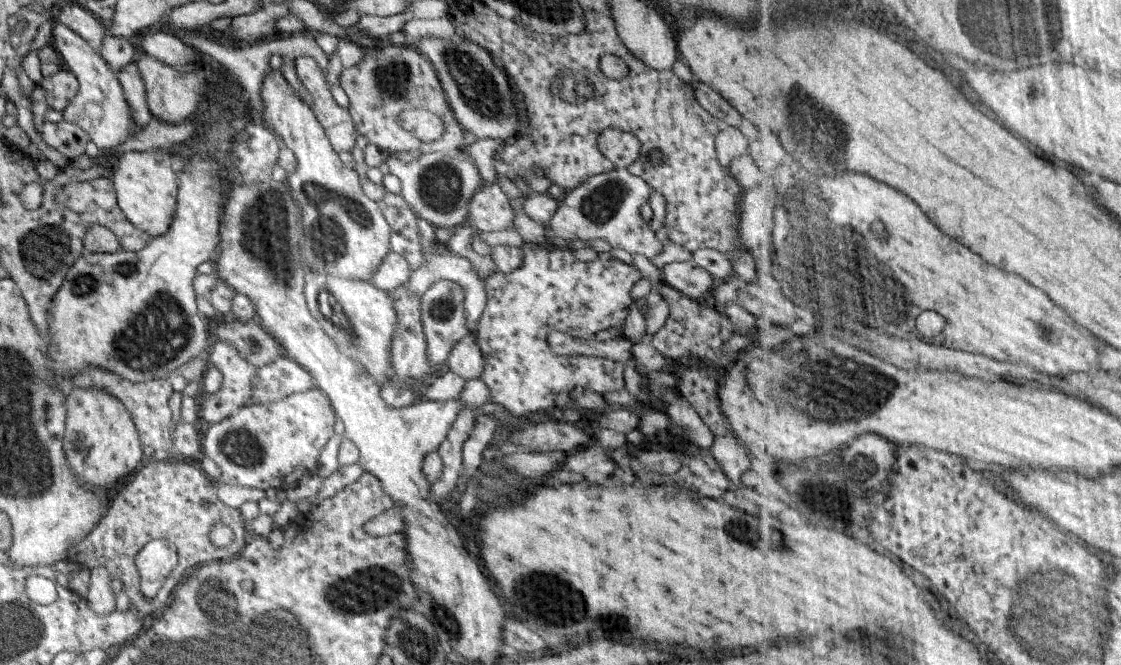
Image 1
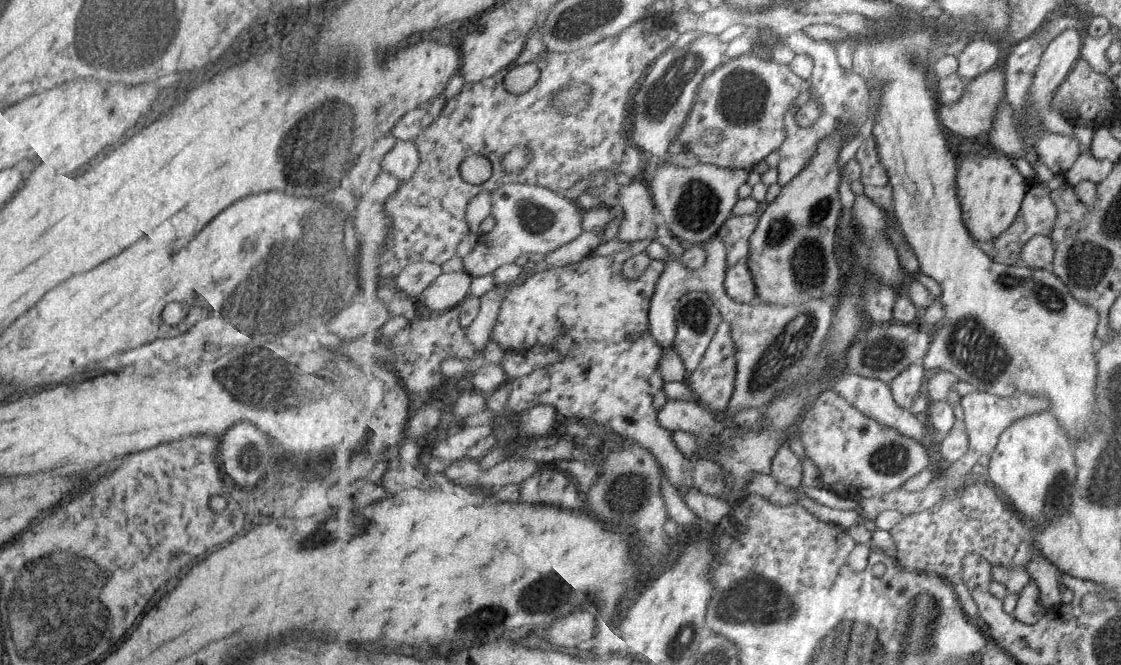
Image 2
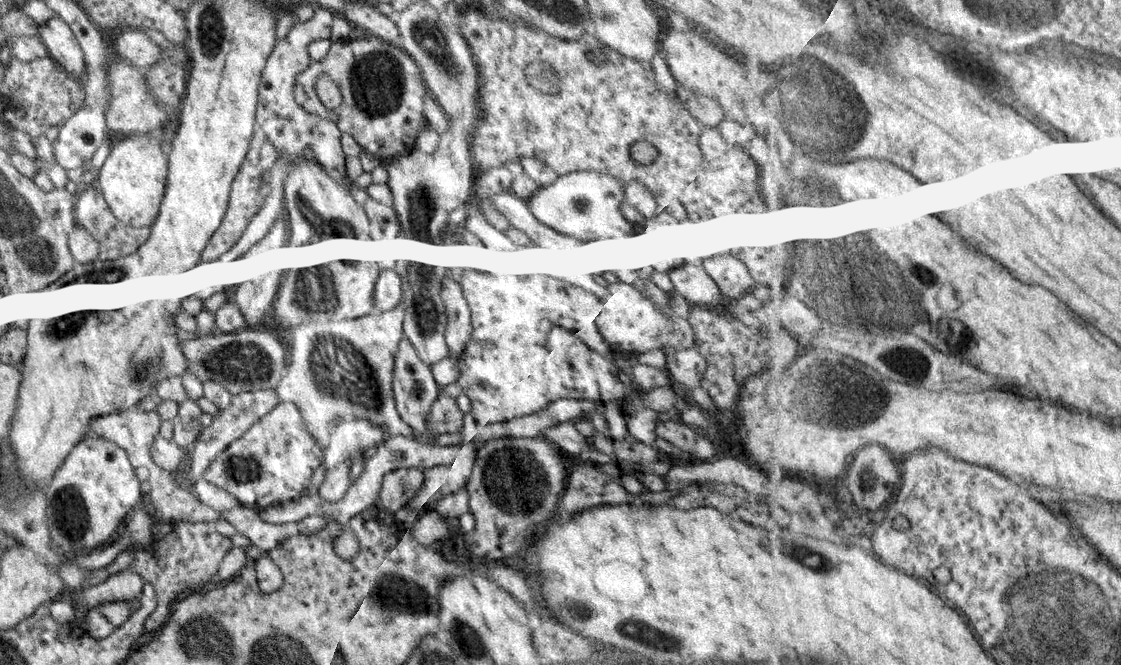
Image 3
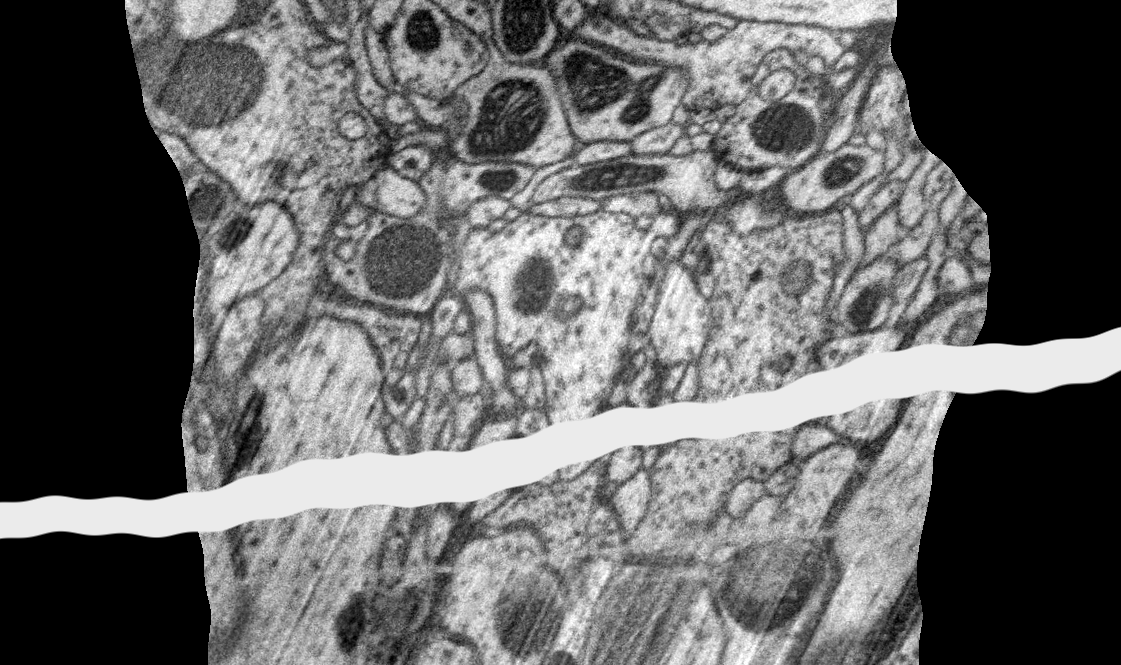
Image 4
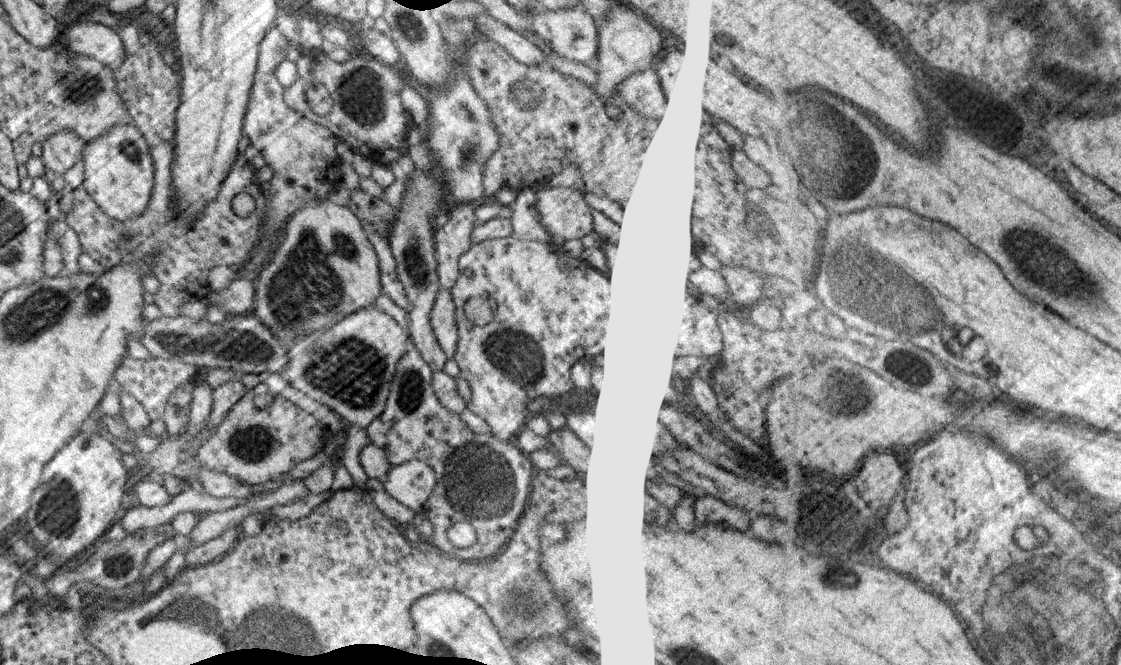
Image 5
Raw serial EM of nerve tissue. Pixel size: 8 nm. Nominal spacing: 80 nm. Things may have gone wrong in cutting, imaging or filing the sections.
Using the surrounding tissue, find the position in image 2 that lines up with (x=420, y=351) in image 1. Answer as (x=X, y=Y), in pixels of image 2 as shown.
(x=713, y=362)

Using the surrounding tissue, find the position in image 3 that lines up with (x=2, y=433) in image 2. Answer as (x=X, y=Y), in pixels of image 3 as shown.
(x=1116, y=448)

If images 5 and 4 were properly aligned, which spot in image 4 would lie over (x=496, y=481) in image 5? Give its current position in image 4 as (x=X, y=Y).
(x=403, y=275)

